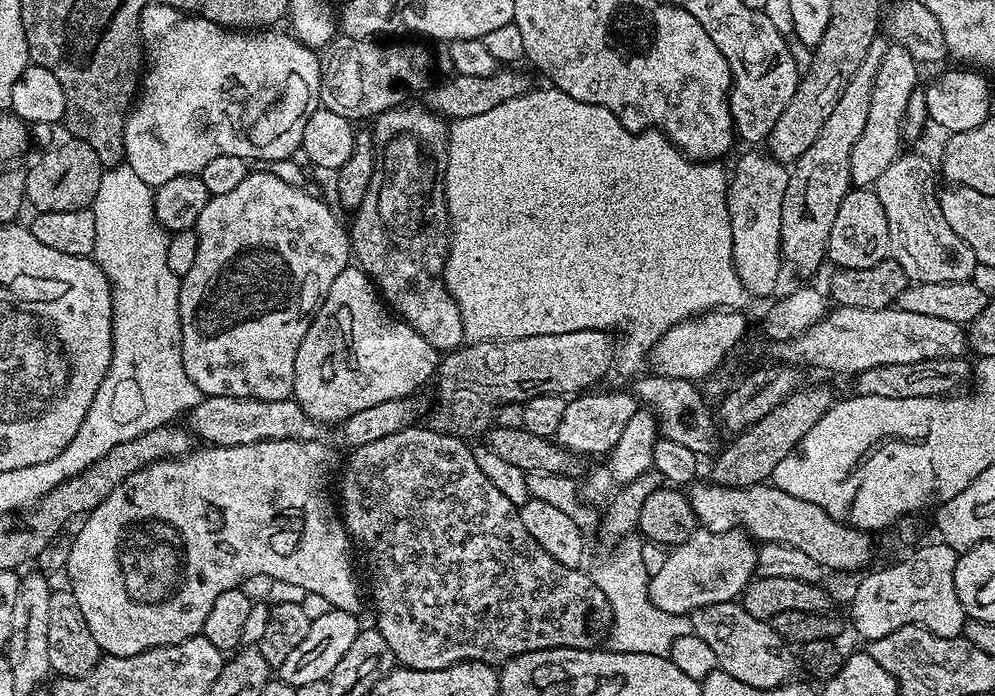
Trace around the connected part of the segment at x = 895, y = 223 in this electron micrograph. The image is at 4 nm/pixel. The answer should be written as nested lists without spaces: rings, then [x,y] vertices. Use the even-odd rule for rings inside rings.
[[[901,154],[896,161],[886,170],[886,178],[890,180],[890,208],[886,210],[886,216],[890,216],[888,223],[888,246],[894,246],[890,253],[891,259],[906,270],[909,281],[925,284],[926,282],[962,282],[970,280],[978,263],[974,250],[954,234],[950,222],[946,222],[946,214],[942,214],[940,202],[937,196],[938,188],[935,188],[938,176],[937,169],[928,160],[920,156],[907,156]]]

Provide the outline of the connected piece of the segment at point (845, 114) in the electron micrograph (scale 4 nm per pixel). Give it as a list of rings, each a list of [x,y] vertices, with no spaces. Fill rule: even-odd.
[[[877,34],[874,42],[870,42],[862,66],[858,66],[846,82],[830,118],[826,118],[826,126],[822,126],[818,138],[814,138],[810,150],[791,165],[786,194],[783,195],[780,250],[783,259],[787,263],[789,260],[804,276],[818,271],[820,263],[825,263],[830,229],[834,227],[834,218],[838,218],[838,206],[842,206],[842,198],[846,198],[853,187],[854,142],[858,142],[866,126],[874,78],[878,78],[878,66],[882,66],[882,58],[886,58],[889,43],[889,37],[884,34]]]

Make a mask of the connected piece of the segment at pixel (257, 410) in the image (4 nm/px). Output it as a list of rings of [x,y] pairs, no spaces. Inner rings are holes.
[[[204,396],[198,406],[187,413],[186,424],[193,437],[208,446],[252,445],[266,440],[314,440],[321,435],[317,421],[308,417],[302,406],[292,398],[259,400],[237,396]]]

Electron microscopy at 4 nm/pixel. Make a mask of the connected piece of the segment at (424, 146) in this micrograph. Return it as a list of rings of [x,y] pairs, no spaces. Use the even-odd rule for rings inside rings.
[[[401,106],[398,108],[388,108],[375,117],[374,126],[371,125],[370,131],[374,141],[374,151],[376,153],[376,169],[370,178],[370,186],[366,190],[366,194],[362,198],[360,207],[355,209],[356,216],[350,223],[350,252],[354,257],[355,263],[368,275],[372,283],[376,285],[377,292],[380,293],[385,304],[395,315],[404,320],[414,330],[418,330],[418,334],[422,334],[422,338],[426,338],[426,342],[430,342],[430,346],[436,348],[437,353],[447,354],[453,352],[454,349],[461,347],[465,343],[464,331],[462,330],[462,314],[458,311],[458,302],[454,302],[454,298],[450,294],[450,290],[444,281],[444,263],[448,257],[448,246],[450,243],[450,225],[448,222],[448,203],[444,200],[444,171],[448,165],[448,130],[449,125],[446,123],[445,117],[437,116],[431,108],[421,106],[421,108],[408,108],[412,106]],[[424,308],[448,308],[444,312],[444,316],[440,312],[427,312]]]

